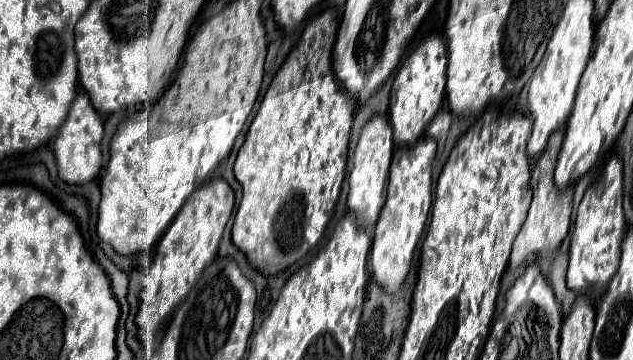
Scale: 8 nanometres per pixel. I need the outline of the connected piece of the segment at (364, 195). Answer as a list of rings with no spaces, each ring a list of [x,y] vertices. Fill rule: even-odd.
[[[374,115],[360,131],[360,139],[354,151],[354,167],[348,177],[350,193],[348,193],[348,209],[358,215],[358,223],[366,229],[376,225],[380,209],[384,205],[384,187],[388,181],[388,167],[392,159],[392,127],[386,117]]]

